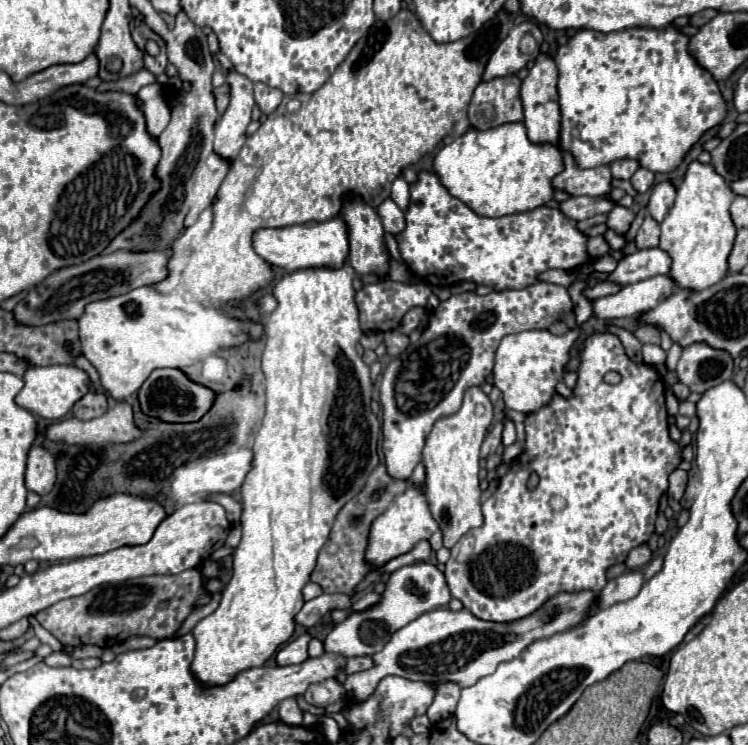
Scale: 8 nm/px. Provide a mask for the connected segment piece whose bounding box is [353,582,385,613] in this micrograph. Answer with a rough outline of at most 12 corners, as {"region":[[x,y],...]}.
{"region":[[385,583],[353,601],[354,613],[372,608],[380,599]]}

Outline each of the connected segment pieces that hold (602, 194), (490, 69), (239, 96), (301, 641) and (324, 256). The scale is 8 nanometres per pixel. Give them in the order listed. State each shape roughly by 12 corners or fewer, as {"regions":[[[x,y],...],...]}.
{"regions":[[[563,151],[565,169],[553,187],[571,197],[605,199],[611,193],[609,167],[579,169]],[[533,21],[515,25],[491,55],[483,81],[515,75],[533,59],[521,51],[521,39],[531,35],[543,43]],[[227,73],[231,103],[215,127],[213,149],[231,163],[247,139],[253,83]],[[311,635],[289,641],[277,653],[277,665],[305,661]],[[341,217],[259,229],[255,251],[275,267],[339,269],[349,259]]]}

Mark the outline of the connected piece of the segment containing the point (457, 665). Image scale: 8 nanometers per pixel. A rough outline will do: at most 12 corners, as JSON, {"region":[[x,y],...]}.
{"region":[[559,593],[499,625],[433,609],[347,677],[367,701],[387,675],[433,681],[427,717],[537,639],[587,617],[595,593]]}

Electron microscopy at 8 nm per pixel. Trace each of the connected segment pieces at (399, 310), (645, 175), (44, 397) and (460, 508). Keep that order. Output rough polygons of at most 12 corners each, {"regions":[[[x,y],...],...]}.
{"regions":[[[427,283],[363,285],[355,293],[365,333],[397,329],[425,307]],[[637,169],[631,185],[645,193],[655,185],[655,175],[647,169]],[[69,365],[29,367],[15,403],[63,419],[93,385]],[[467,389],[423,449],[431,515],[451,549],[483,525],[479,451],[493,405]]]}

